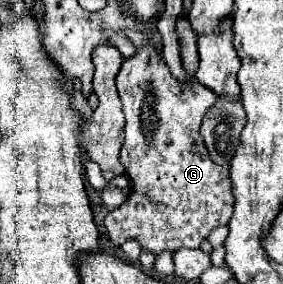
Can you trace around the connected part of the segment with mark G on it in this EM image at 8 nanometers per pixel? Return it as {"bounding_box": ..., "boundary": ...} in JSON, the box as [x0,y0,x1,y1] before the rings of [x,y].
{"bounding_box":[104,21,234,255],"boundary":[[[154,21],[142,23],[140,31],[148,37],[148,45],[138,47],[132,57],[124,59],[122,69],[116,77],[122,109],[126,113],[126,141],[120,153],[120,161],[126,169],[126,175],[132,179],[134,189],[120,207],[106,215],[104,225],[114,245],[122,245],[128,239],[136,239],[144,249],[152,251],[154,255],[158,255],[160,251],[174,253],[180,247],[198,249],[212,229],[226,225],[230,221],[234,207],[230,171],[228,167],[218,165],[210,159],[198,133],[202,115],[218,101],[218,97],[208,87],[200,87],[200,83],[184,83],[170,73],[162,53],[156,49],[162,37]]]}

